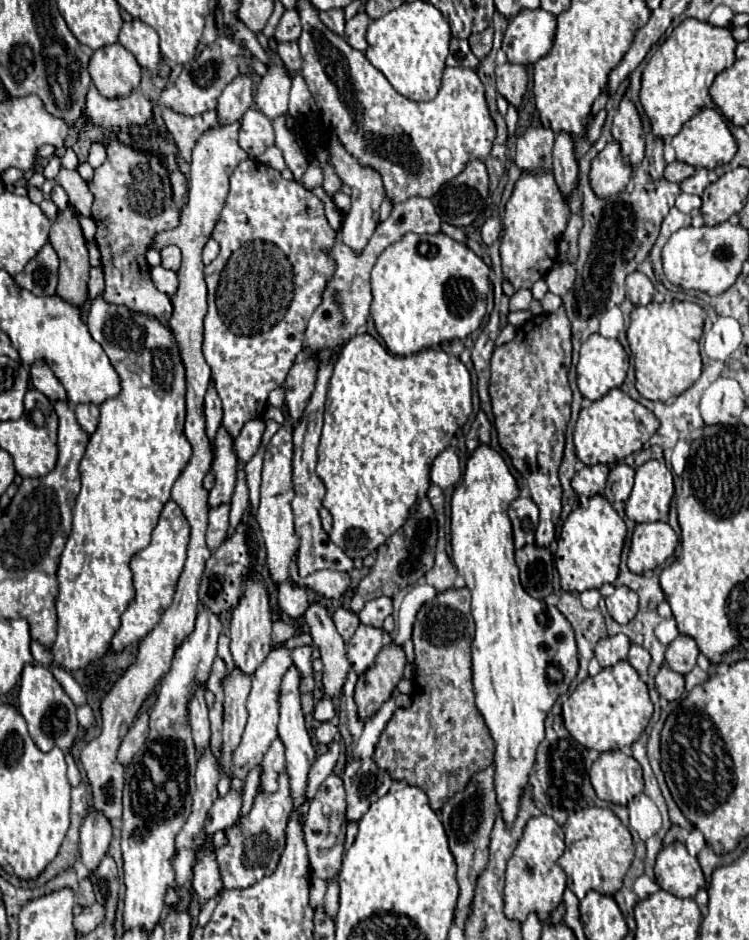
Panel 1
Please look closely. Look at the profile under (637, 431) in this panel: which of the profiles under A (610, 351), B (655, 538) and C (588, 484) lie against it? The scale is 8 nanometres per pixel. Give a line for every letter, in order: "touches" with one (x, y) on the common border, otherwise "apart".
A: touches (605, 393)
B: apart
C: touches (596, 463)

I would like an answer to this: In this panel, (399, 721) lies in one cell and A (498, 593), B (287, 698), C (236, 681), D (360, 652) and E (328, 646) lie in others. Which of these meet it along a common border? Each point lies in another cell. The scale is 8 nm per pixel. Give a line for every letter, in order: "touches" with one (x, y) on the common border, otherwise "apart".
A: touches (472, 677)
B: apart
C: apart
D: apart
E: apart

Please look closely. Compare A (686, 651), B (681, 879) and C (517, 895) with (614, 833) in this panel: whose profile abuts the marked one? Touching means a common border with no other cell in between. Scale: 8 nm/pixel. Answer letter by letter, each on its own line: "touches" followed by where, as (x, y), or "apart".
A: apart
B: apart
C: touches (561, 855)

